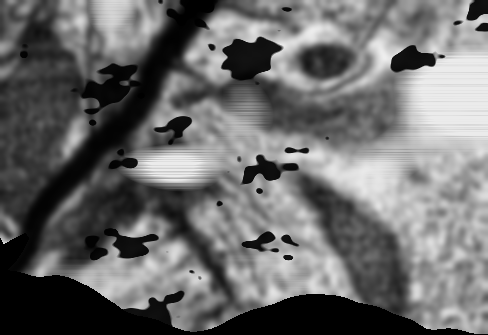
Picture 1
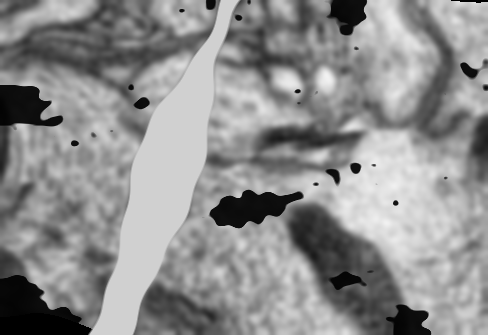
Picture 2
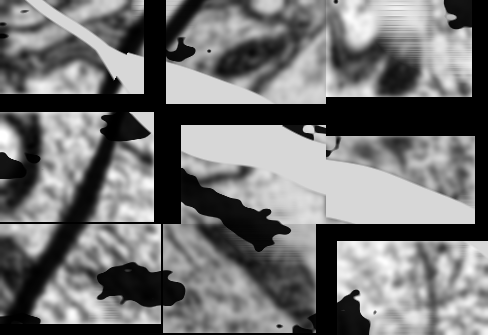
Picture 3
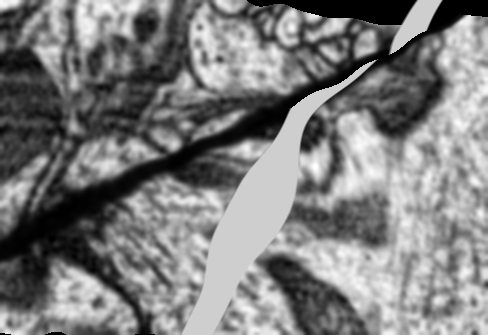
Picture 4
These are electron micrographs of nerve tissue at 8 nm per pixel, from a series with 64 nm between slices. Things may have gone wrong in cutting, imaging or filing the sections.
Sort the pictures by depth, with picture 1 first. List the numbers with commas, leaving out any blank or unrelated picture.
1, 4, 2, 3

